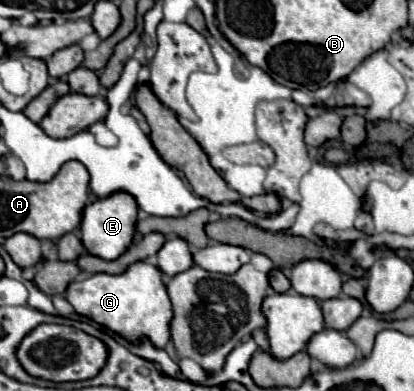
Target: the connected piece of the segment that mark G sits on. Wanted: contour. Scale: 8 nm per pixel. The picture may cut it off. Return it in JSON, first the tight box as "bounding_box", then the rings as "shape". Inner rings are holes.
{"bounding_box":[65,261,173,349],"shape":[[[139,261],[129,265],[127,271],[121,275],[97,273],[83,281],[73,281],[65,291],[65,297],[73,305],[75,313],[93,319],[95,323],[111,329],[127,341],[139,341],[141,337],[149,337],[149,341],[153,341],[157,349],[163,349],[171,339],[169,321],[173,311],[161,277],[163,275],[155,265]]]}

